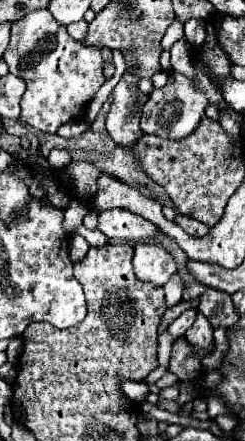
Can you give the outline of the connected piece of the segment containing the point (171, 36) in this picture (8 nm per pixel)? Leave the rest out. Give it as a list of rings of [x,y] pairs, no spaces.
[[[176,18],[172,24],[170,24],[170,28],[166,30],[166,34],[164,34],[164,38],[162,38],[162,48],[170,48],[176,40],[180,40],[184,36],[184,32],[182,32],[182,22]]]

